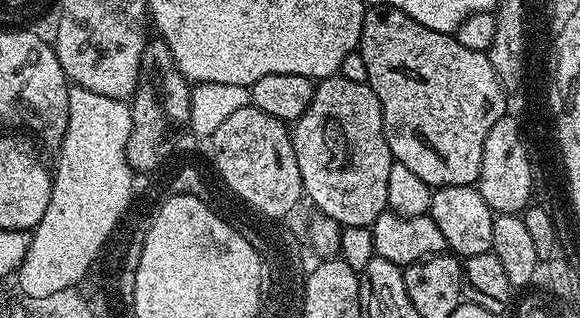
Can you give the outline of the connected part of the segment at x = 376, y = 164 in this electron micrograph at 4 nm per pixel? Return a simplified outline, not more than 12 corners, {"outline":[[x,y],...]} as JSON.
{"outline":[[318,80],[290,132],[303,194],[340,228],[388,210],[381,101]]}

